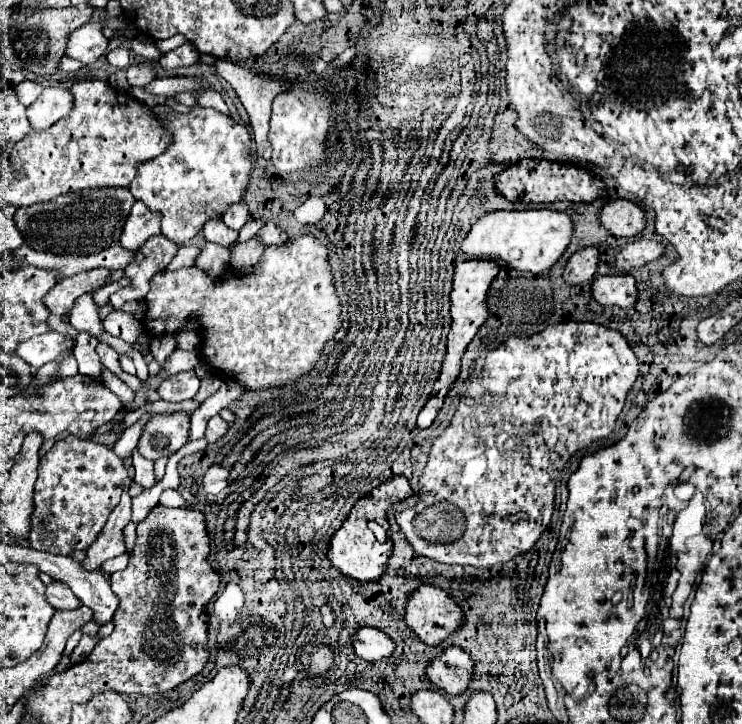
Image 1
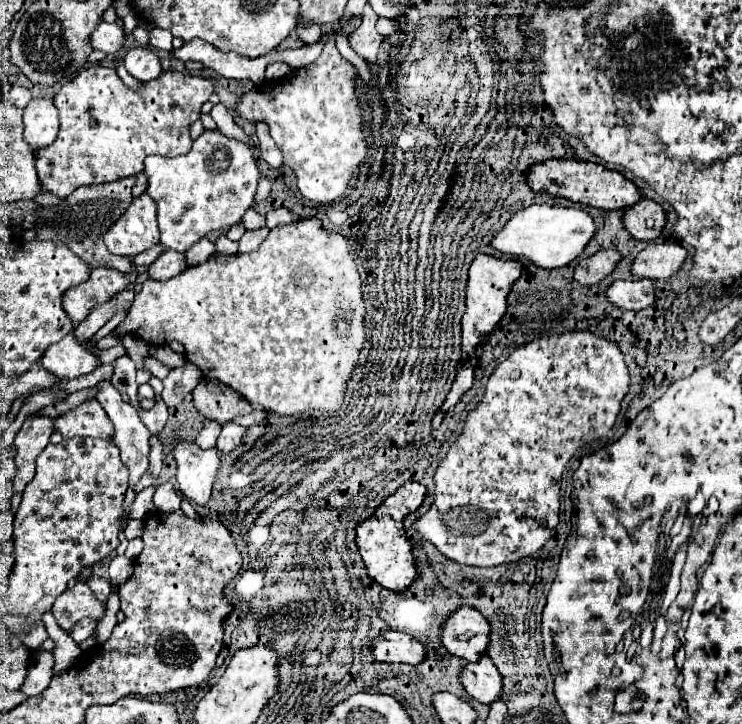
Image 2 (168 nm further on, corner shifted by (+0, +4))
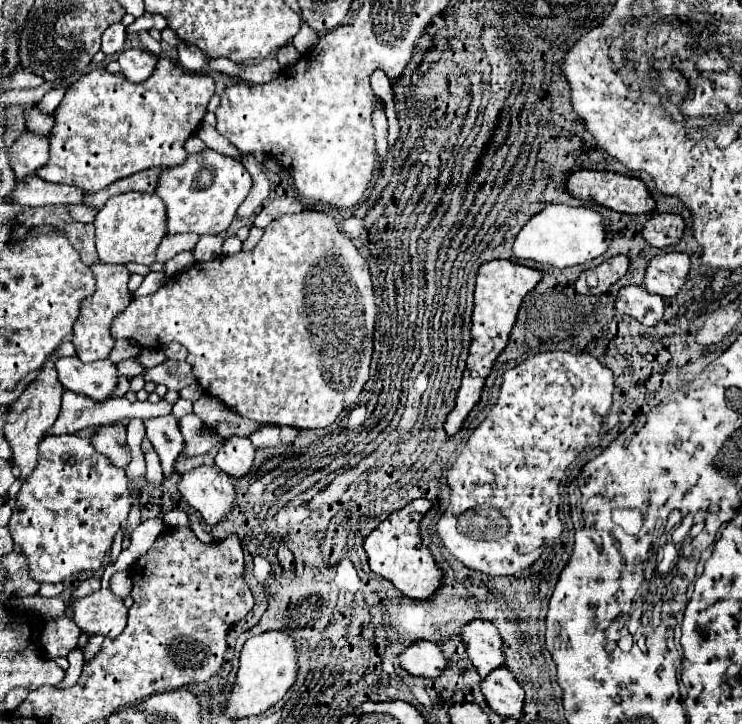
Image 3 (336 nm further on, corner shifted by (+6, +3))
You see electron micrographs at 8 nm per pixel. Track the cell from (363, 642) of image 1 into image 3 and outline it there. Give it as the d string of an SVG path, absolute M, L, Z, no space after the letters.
M416 640L398 656L398 660L406 672L410 672L412 676L424 676L424 678L440 676L444 666L448 664L442 650L428 640Z

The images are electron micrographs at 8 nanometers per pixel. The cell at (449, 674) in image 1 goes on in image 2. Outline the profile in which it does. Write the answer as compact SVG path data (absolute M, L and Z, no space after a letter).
M484 655L478 663L464 663L460 681L468 695L484 705L490 705L502 695L502 675L488 655Z

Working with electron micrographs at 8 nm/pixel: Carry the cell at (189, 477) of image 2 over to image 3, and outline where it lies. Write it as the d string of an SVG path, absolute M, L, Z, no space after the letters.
M198 466L190 472L180 474L176 488L182 498L210 526L214 526L220 518L228 516L228 512L236 504L230 476L224 474L218 466Z

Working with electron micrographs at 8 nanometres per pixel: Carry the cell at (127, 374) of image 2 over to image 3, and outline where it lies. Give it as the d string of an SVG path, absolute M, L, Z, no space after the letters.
M161 416L144 420L146 436L154 444L160 462L162 462L163 474L172 472L172 464L178 458L182 450L182 434L178 428L178 418L174 416Z

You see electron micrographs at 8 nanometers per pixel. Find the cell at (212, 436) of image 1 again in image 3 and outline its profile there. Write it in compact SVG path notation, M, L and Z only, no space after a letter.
M230 436L214 456L214 464L226 474L240 478L252 470L254 446L246 436Z

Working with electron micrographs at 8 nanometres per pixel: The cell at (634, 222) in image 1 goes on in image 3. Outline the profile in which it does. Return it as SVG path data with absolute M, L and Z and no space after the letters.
M652 212L642 228L642 238L656 248L666 248L674 246L682 238L682 232L684 232L682 216Z

